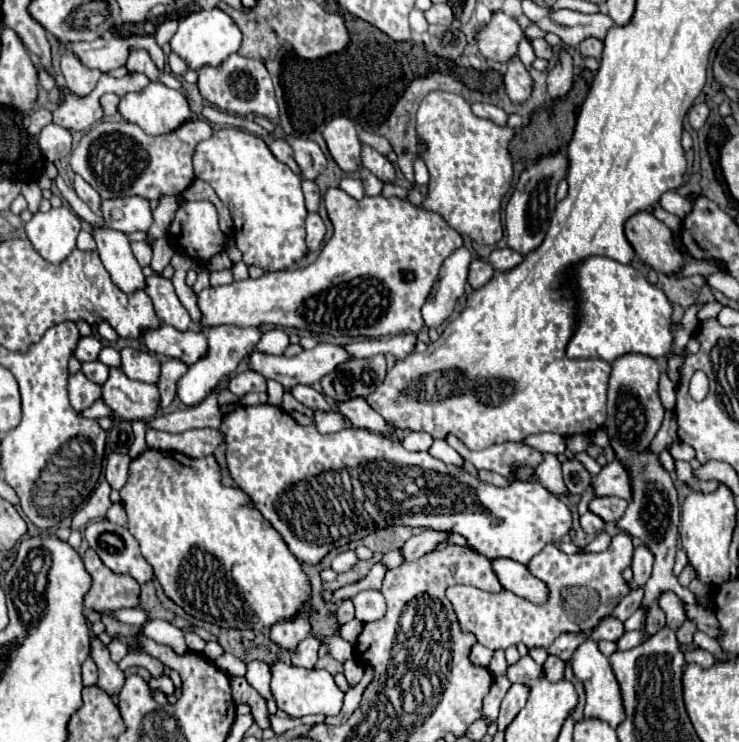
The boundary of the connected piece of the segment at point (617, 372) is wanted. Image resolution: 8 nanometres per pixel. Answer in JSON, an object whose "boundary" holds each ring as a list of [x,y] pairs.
{"boundary":[[[623,354],[615,360],[611,378],[609,378],[609,402],[607,402],[607,434],[611,440],[611,448],[615,456],[627,466],[633,478],[633,500],[619,520],[619,528],[629,532],[631,536],[641,538],[651,552],[655,554],[655,566],[653,574],[645,584],[645,598],[641,608],[645,610],[645,620],[641,632],[649,638],[659,628],[665,626],[665,612],[659,606],[659,598],[665,592],[675,592],[679,598],[689,598],[691,604],[701,604],[705,608],[713,606],[711,596],[705,596],[697,600],[689,588],[683,588],[677,582],[677,576],[673,576],[673,562],[675,562],[675,550],[677,550],[677,526],[679,526],[679,502],[677,502],[677,490],[671,482],[671,476],[663,470],[655,454],[645,452],[645,446],[655,438],[657,430],[663,424],[663,406],[657,394],[657,382],[659,382],[659,368],[657,360],[645,354]]]}

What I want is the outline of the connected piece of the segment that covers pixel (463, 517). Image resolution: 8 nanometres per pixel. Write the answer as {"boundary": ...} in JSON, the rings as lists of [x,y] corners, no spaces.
{"boundary":[[[257,404],[229,412],[223,418],[221,432],[225,434],[227,464],[233,480],[283,536],[295,558],[307,564],[317,564],[333,548],[361,540],[387,526],[457,532],[467,540],[471,552],[487,560],[511,558],[527,564],[547,544],[561,542],[573,524],[571,510],[537,482],[511,482],[505,488],[491,486],[459,466],[447,466],[427,452],[409,452],[401,442],[369,430],[343,428],[335,434],[319,434],[313,424],[297,424],[283,408]]]}

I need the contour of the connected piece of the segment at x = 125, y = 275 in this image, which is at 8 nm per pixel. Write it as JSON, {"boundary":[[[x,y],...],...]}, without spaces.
{"boundary":[[[97,226],[93,228],[93,238],[97,242],[97,252],[101,256],[101,262],[111,274],[111,280],[123,292],[141,290],[145,286],[145,276],[131,252],[127,236],[107,226]]]}

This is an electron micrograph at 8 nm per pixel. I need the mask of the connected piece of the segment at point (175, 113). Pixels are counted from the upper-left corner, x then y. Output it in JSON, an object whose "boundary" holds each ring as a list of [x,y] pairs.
{"boundary":[[[151,82],[147,88],[139,92],[129,92],[119,102],[119,114],[127,120],[143,128],[147,134],[167,134],[191,120],[191,110],[187,104],[187,96],[181,90],[171,90],[165,84]]]}

